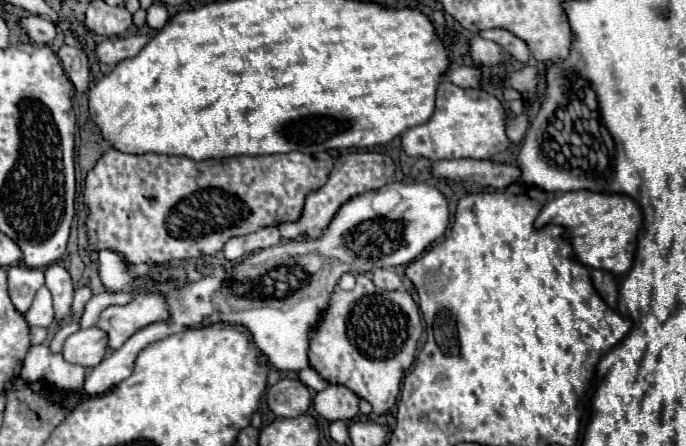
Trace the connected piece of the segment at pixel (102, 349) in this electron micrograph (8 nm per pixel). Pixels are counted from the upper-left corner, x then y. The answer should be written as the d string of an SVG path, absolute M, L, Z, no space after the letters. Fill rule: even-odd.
M81 328L63 344L63 358L81 366L97 366L107 352L107 334L97 328Z

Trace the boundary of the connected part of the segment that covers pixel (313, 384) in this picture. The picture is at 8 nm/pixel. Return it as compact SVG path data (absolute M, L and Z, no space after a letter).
M305 368L305 370L301 370L301 372L299 372L299 380L305 382L305 386L309 386L309 388L315 390L315 392L321 392L321 390L325 390L325 388L329 386L329 382L323 380L321 374L315 372L313 368Z

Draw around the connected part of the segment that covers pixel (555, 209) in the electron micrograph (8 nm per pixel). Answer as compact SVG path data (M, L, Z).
M587 190L565 192L547 202L535 220L535 228L541 230L547 224L563 228L563 238L571 242L573 256L587 268L607 270L615 276L623 276L631 270L635 256L635 242L641 226L641 210L629 196L621 194L593 194Z

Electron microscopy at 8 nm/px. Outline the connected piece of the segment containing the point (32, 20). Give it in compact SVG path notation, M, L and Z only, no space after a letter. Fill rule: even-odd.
M41 16L23 18L21 28L27 32L33 44L49 44L55 38L55 24Z

